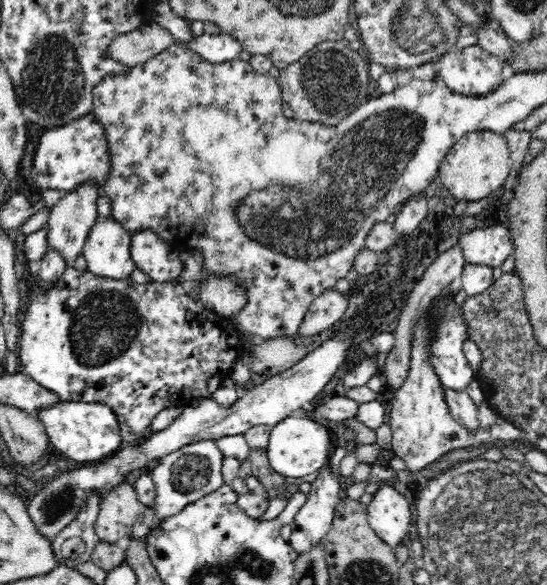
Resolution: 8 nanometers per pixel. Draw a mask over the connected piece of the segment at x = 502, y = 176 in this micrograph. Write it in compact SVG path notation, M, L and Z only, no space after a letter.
M488 130L466 133L453 149L444 157L439 167L441 179L440 191L446 191L448 196L459 202L478 201L500 189L510 173L510 153L506 139L501 133Z

